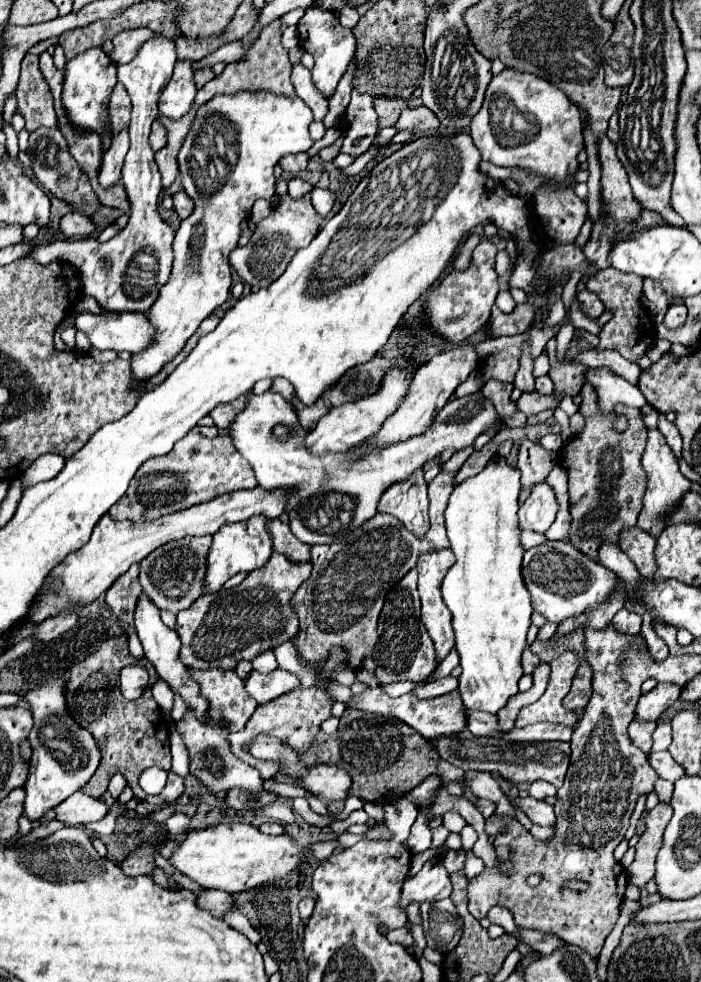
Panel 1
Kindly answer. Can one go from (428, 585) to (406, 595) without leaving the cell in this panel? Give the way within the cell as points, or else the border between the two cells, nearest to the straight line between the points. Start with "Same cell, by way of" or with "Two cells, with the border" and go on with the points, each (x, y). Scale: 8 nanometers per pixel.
Two cells, with the border (416, 569), (418, 571), (421, 621), (427, 628), (431, 639), (433, 639), (438, 661)

